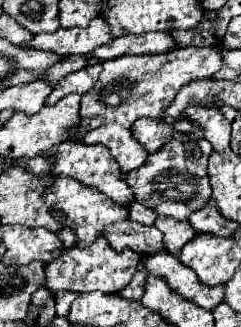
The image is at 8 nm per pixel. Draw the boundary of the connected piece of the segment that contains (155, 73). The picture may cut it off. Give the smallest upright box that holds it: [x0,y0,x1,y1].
[75,48,221,140]

